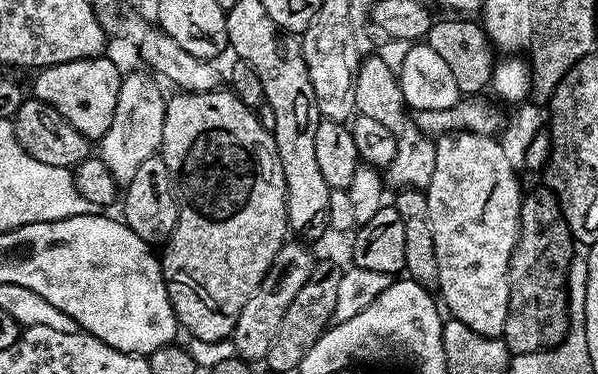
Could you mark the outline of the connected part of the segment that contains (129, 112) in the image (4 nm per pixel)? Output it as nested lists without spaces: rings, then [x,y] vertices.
[[[126,71],[122,75],[115,102],[115,118],[107,134],[103,134],[99,141],[101,161],[105,163],[107,170],[111,170],[111,174],[121,186],[129,184],[131,178],[135,178],[139,166],[143,166],[147,158],[158,155],[163,138],[167,96],[166,93],[161,93],[162,85],[148,71],[141,71],[143,72]]]

